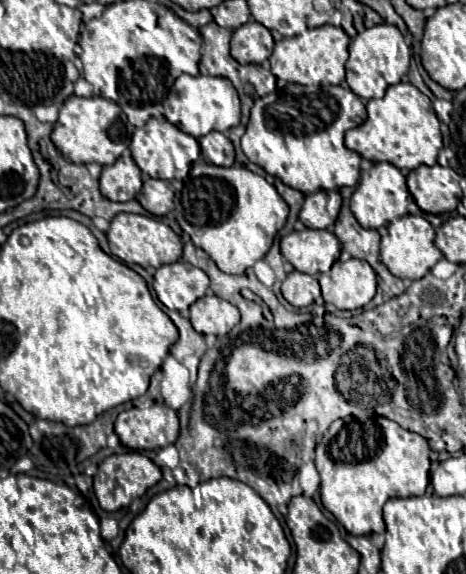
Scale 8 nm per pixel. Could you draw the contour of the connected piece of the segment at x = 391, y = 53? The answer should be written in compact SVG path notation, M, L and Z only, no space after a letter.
M382 23L358 33L350 43L350 59L346 63L346 83L362 99L382 97L388 85L396 85L408 73L410 49L398 27Z

